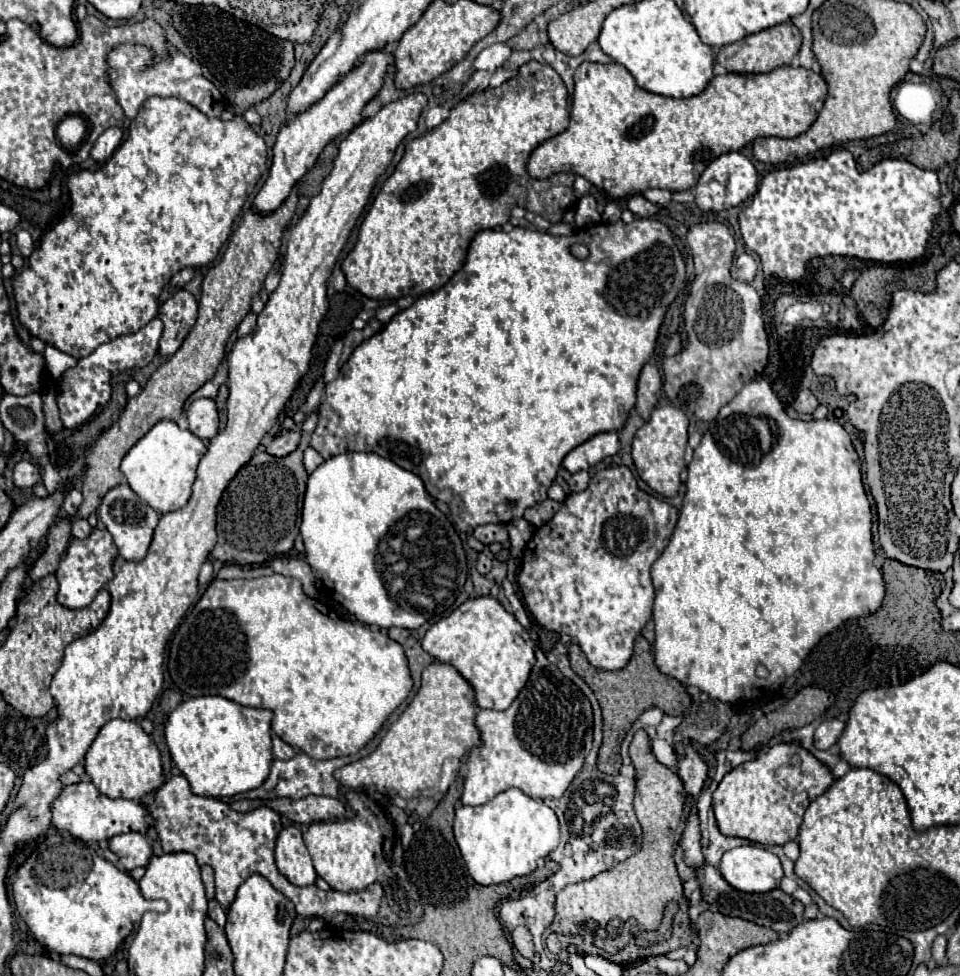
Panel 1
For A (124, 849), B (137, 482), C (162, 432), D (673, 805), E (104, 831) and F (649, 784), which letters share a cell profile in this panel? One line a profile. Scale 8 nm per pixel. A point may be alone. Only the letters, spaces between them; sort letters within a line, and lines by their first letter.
A
B C
D F
E

